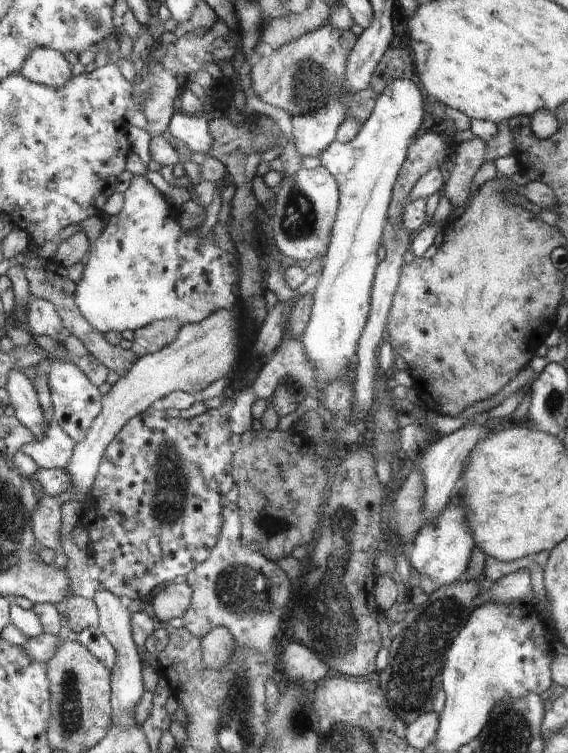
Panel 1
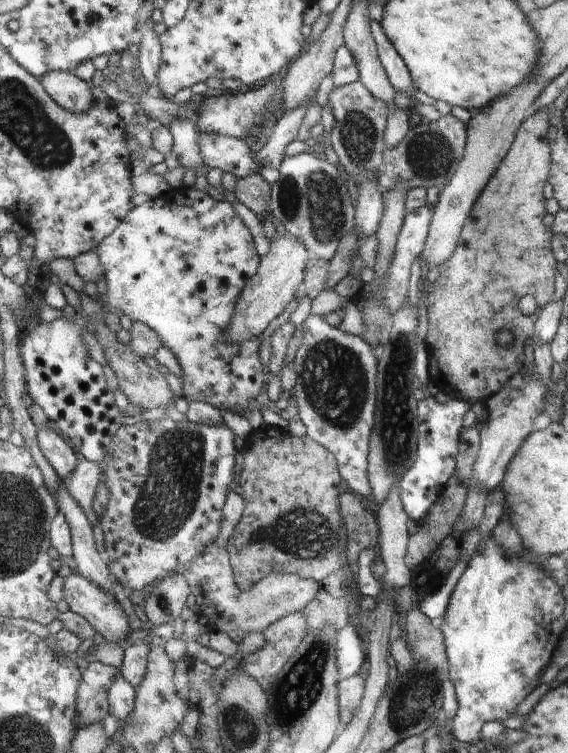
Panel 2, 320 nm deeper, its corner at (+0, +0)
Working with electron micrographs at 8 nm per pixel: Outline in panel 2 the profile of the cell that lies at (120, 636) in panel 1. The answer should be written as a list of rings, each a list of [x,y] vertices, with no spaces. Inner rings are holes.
[[[64,484],[57,490],[57,498],[61,511],[66,514],[73,530],[73,543],[75,546],[75,561],[78,573],[97,587],[112,594],[110,571],[105,556],[98,553],[94,543],[92,524],[85,515],[81,504]]]

